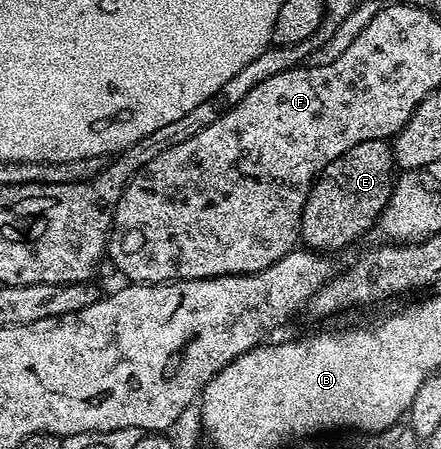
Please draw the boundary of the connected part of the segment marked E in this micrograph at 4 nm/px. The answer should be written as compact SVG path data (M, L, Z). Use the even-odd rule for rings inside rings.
M383 139L354 145L342 157L330 161L312 184L300 218L300 239L305 248L317 253L340 251L360 239L380 222L380 214L392 196L394 186L392 148Z

